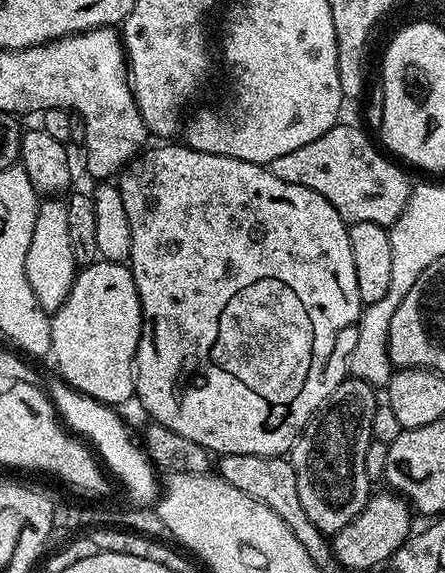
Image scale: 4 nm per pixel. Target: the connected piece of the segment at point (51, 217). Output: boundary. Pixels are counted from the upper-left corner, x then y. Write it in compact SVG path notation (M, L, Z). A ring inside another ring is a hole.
M44 199L37 204L34 235L30 239L30 247L26 255L26 279L30 279L30 287L38 303L49 315L57 313L62 303L66 303L78 272L74 251L70 247L70 234L66 232L67 206L68 202L64 199Z

